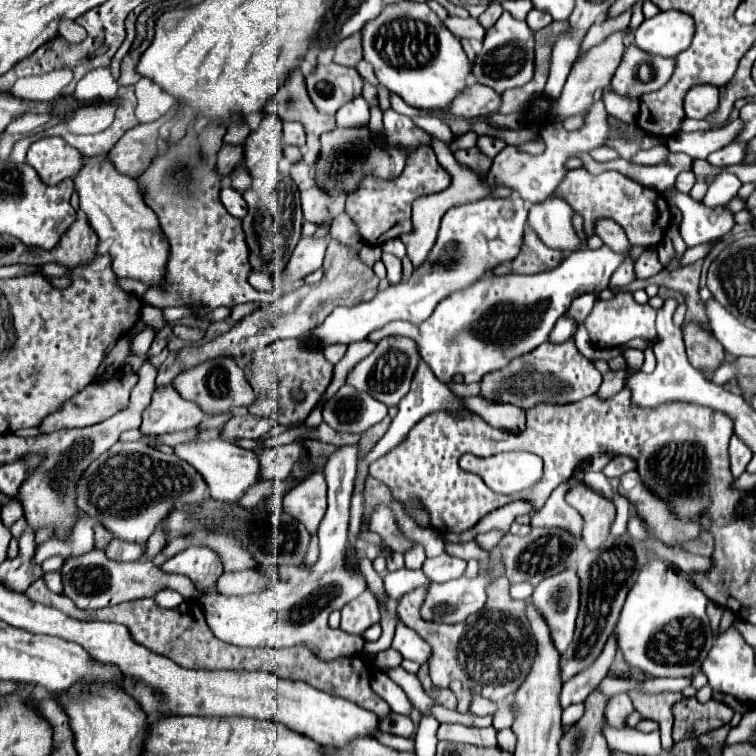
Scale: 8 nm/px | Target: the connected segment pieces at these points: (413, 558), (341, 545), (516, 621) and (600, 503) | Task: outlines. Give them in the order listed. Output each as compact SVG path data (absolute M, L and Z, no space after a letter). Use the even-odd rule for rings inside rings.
M415 545L405 555L405 567L407 569L421 569L423 561L425 561L425 549L423 549L423 545Z
M359 443L341 445L329 455L323 475L327 479L327 513L319 525L319 549L321 557L311 569L299 567L259 567L269 573L271 585L267 591L243 597L203 597L203 611L213 635L225 643L237 647L295 647L305 645L321 659L337 659L339 655L359 655L365 640L327 625L331 611L341 609L345 603L365 591L363 575L351 575L343 567L343 551L347 547L347 525L350 519L350 502L359 459ZM277 573L277 577L275 577Z
M499 579L487 589L487 603L483 611L469 615L465 627L455 625L435 625L421 619L419 609L425 599L427 589L417 589L407 593L399 605L399 619L417 631L433 649L433 657L429 659L429 671L435 687L449 687L451 681L461 681L463 687L473 693L499 701L507 699L511 693L519 689L519 683L531 671L531 663L535 659L535 637L531 635L531 625L527 623L527 601L511 599L507 579Z
M577 485L577 487L569 489L565 499L585 519L585 527L583 527L585 545L589 549L601 547L603 539L609 537L611 523L615 521L615 505L613 505L613 501L597 495L587 485Z

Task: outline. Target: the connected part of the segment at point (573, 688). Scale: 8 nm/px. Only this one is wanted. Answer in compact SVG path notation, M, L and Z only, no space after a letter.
M609 639L601 657L591 667L587 667L579 675L575 675L563 683L563 691L561 691L561 699L559 699L561 707L565 709L573 703L583 703L591 695L591 691L597 689L601 679L607 675L613 657L615 657L615 641Z

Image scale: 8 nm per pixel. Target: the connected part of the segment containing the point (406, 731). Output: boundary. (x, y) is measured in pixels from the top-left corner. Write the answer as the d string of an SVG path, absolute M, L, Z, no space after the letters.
M391 711L387 719L379 719L379 729L385 733L399 735L399 737L409 737L413 733L413 721L407 715L399 715Z

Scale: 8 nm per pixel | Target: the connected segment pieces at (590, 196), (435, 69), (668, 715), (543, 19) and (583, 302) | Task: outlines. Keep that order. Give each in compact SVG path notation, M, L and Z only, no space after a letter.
M583 167L573 169L567 173L567 179L559 183L559 187L555 189L555 195L567 201L571 209L583 217L585 239L589 239L595 233L595 223L599 219L609 217L623 227L623 231L627 233L627 239L633 245L651 249L659 245L659 241L665 237L671 223L667 201L663 197L647 197L647 187L635 181L629 181L621 173L603 173L599 177L591 177L591 173L585 171Z
M403 1L385 5L383 11L361 29L363 59L373 65L375 77L391 93L417 109L443 109L465 87L471 63L459 39L439 21L427 3Z
M631 689L629 691L631 701L635 703L635 709L645 717L651 719L659 725L661 731L661 743L665 749L669 749L673 745L671 739L671 727L673 727L673 713L671 713L671 705L677 703L677 699L683 697L683 693L657 693L657 695L647 695L641 691Z
M533 9L529 15L527 15L527 25L535 31L535 29L543 29L545 25L549 25L553 19L551 19L551 15L547 15L547 13L541 13L541 11L537 11L537 9Z
M587 293L587 295L581 295L579 299L575 299L575 303L571 303L571 307L567 309L567 315L565 317L571 317L577 323L575 331L581 327L583 319L591 313L593 303L595 303L595 295L593 293Z

